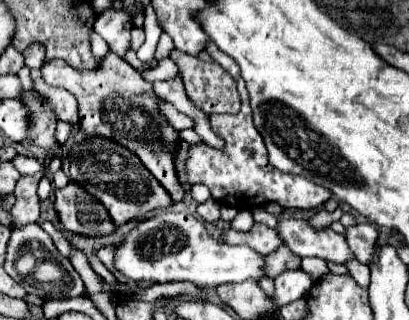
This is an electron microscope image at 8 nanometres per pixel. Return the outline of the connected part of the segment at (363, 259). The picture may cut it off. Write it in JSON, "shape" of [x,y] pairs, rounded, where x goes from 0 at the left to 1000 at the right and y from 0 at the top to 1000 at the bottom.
{"shape":[[[873,700],[848,713],[848,763],[873,800],[873,813],[892,831],[907,825],[917,775],[922,775],[922,719],[912,700]]]}

